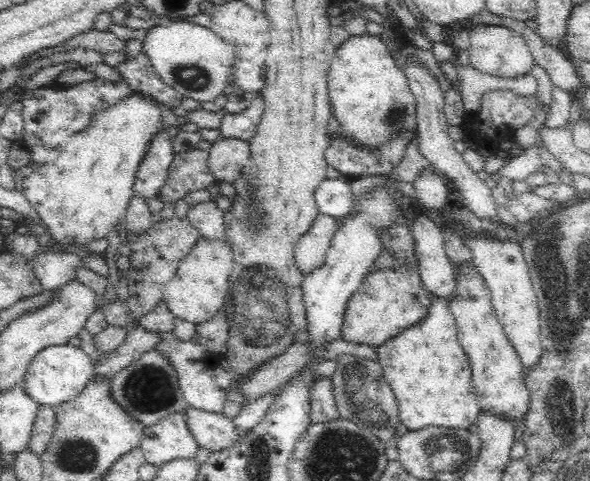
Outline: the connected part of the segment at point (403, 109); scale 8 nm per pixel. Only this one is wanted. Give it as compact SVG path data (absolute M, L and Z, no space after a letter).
M365 33L343 40L328 70L327 90L341 137L358 147L376 147L398 133L416 129L416 98L379 36Z

